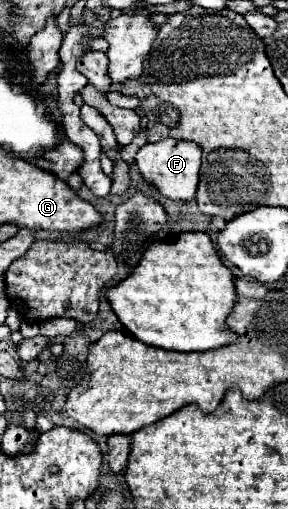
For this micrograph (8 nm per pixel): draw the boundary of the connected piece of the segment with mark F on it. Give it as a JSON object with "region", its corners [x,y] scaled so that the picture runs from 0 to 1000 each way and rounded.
{"region":[[[559,275],[531,283],[503,283],[476,303],[469,303],[476,330],[497,346],[503,358],[517,358],[531,369],[552,373],[587,393],[628,393],[656,397],[677,393],[677,373],[691,358],[691,326],[698,326],[698,295],[691,287],[649,279],[649,275]]]}

